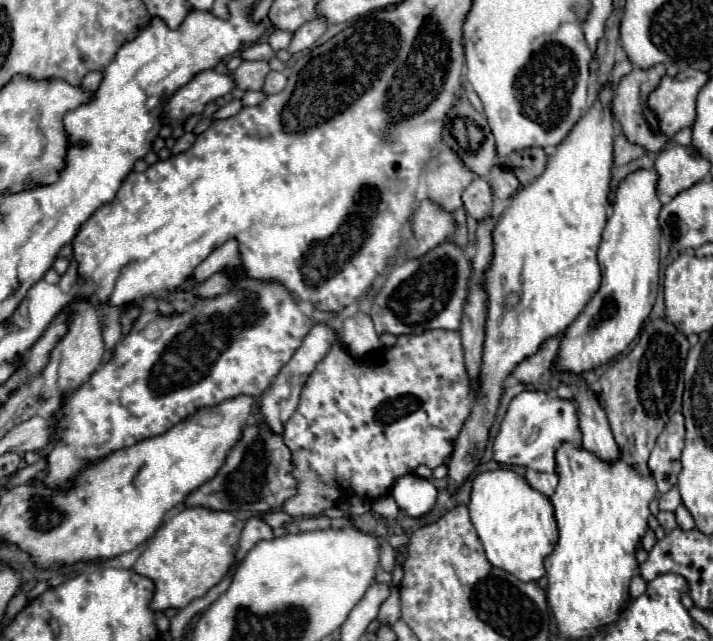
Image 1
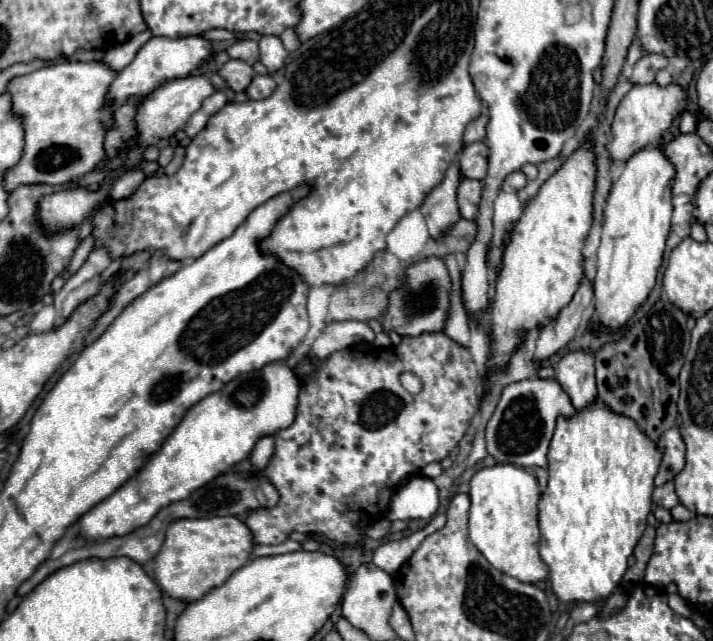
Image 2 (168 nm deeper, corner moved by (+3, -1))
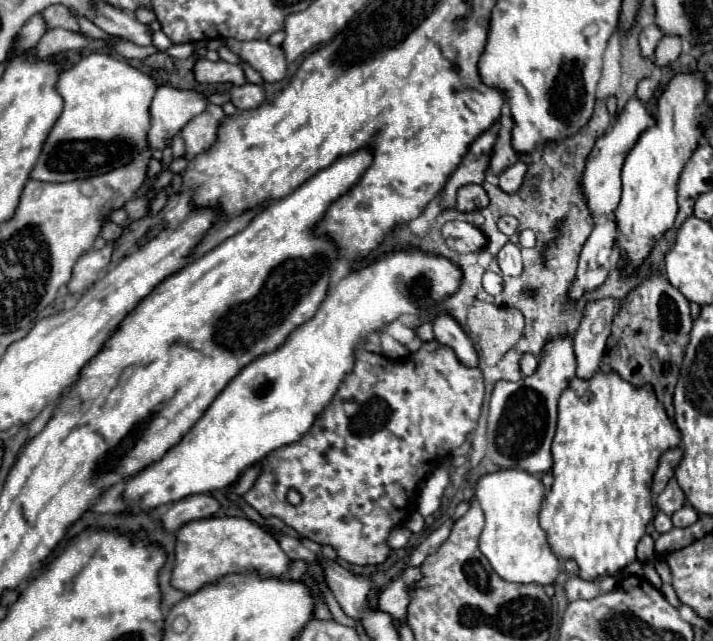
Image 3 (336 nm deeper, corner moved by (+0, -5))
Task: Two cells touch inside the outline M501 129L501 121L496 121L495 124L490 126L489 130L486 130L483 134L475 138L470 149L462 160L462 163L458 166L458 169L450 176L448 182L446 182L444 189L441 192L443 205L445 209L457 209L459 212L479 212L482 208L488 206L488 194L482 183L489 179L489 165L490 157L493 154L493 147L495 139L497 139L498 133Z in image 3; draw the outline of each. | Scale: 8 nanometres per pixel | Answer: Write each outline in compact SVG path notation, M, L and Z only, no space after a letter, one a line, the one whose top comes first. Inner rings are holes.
M499 120L472 142L462 163L450 176L441 192L445 209L455 209L459 188L466 184L479 183L482 185L485 180L489 179L490 157L493 154L495 139L497 139L500 129L501 121Z
M479 183L466 184L457 192L455 209L459 212L479 212L488 206L488 198L486 190Z

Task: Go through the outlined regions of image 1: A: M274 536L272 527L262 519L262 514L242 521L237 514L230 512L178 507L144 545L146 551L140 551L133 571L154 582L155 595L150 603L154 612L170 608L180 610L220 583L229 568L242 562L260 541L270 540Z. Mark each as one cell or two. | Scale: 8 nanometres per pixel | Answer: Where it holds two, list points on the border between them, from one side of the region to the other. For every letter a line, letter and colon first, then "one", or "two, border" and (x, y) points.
A: two, border (245, 521), (238, 539), (238, 547), (234, 552), (234, 560), (236, 562)

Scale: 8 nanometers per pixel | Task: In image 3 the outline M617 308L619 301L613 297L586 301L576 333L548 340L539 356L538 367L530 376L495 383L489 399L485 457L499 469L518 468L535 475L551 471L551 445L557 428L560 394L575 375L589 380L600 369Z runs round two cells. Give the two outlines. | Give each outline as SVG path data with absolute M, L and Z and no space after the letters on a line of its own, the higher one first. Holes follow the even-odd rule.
M613 297L586 301L583 318L573 334L578 378L589 380L600 369L617 308L619 301Z
M573 335L548 340L538 359L538 367L521 380L502 379L495 383L487 418L487 453L499 469L518 468L540 475L551 471L551 445L557 428L560 394L576 375L577 358Z

